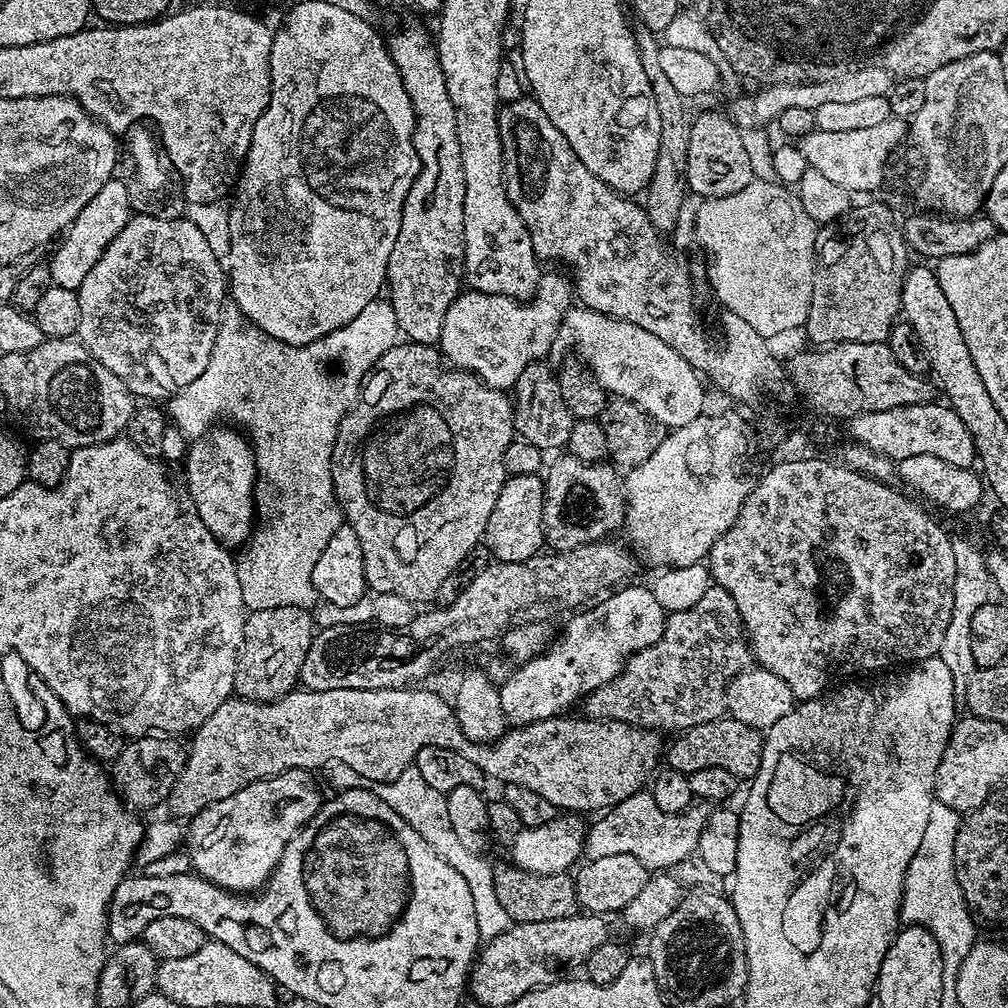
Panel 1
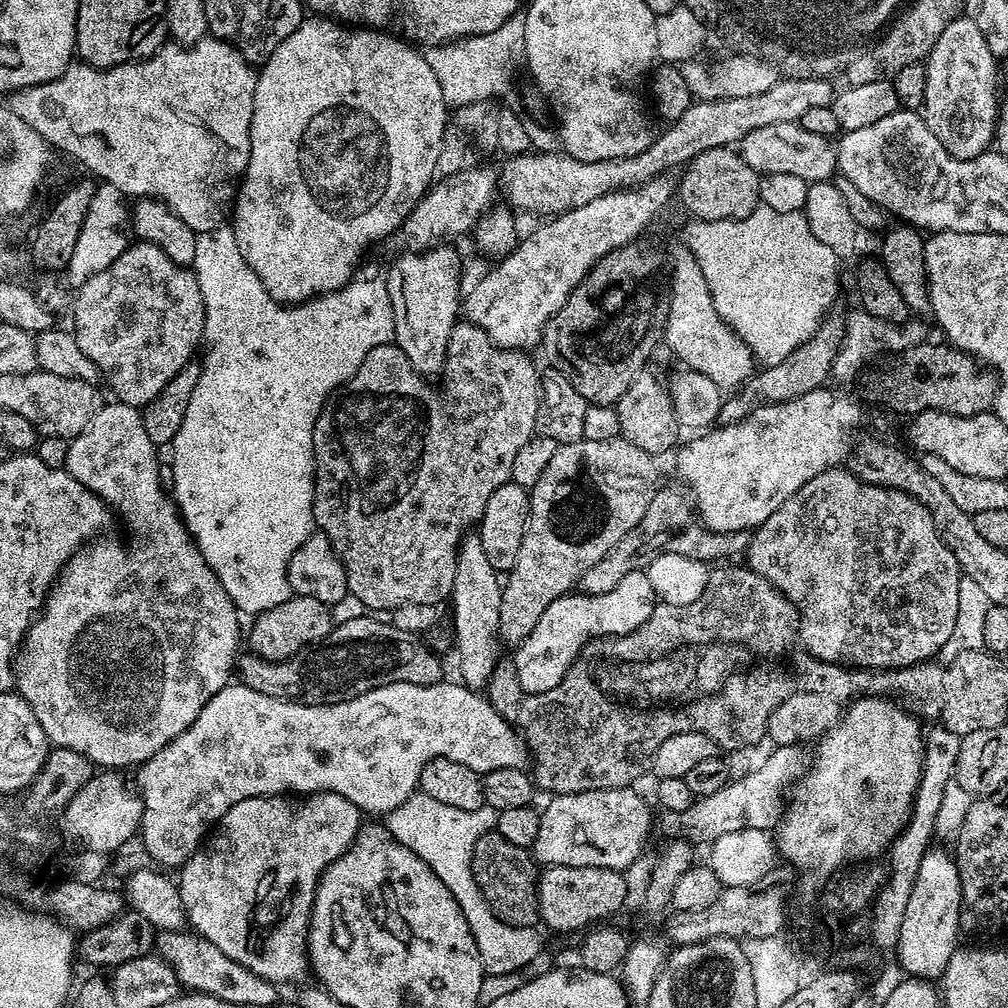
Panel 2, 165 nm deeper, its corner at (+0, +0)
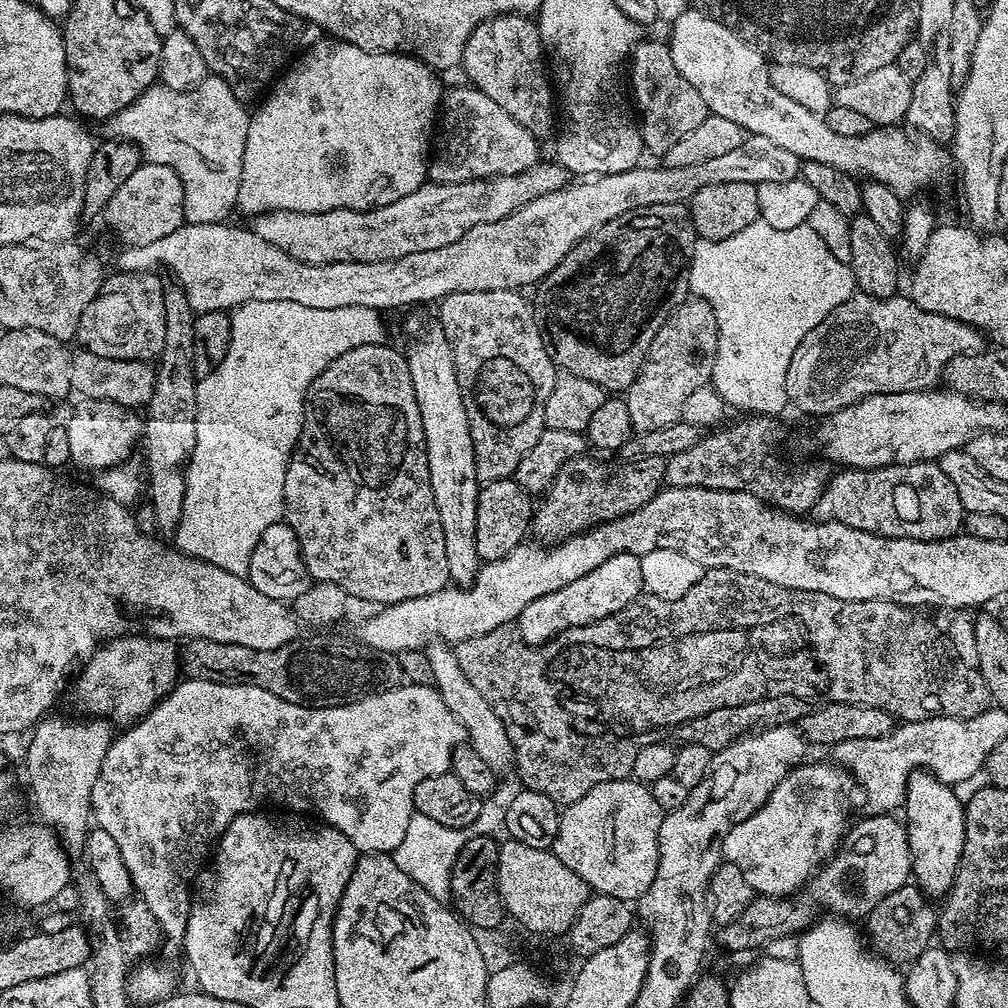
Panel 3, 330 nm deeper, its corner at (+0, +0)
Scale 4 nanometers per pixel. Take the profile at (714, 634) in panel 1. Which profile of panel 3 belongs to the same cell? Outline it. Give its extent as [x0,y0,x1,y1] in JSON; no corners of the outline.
[455,568,991,806]

